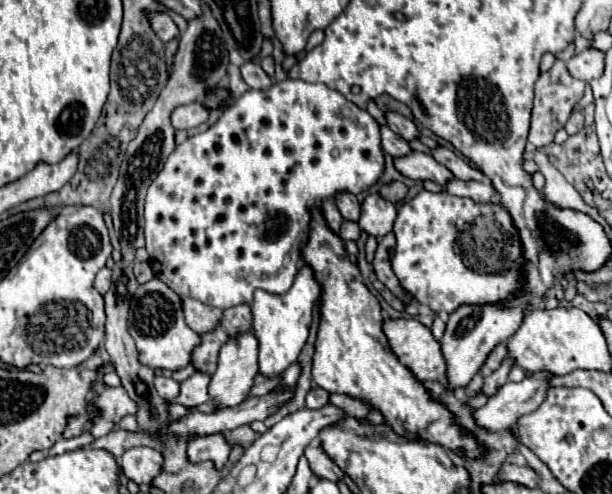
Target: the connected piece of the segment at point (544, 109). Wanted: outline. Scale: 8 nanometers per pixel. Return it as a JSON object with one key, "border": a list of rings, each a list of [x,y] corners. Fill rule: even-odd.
{"border":[[[555,61],[555,65],[547,71],[541,73],[537,83],[535,83],[535,105],[533,105],[533,117],[531,117],[531,131],[529,131],[529,143],[537,149],[547,147],[549,143],[553,143],[555,133],[565,127],[567,119],[571,117],[575,105],[581,101],[583,93],[585,93],[585,81],[571,77],[571,73],[567,71],[567,65],[563,61]],[[563,85],[563,89],[559,87]]]}

